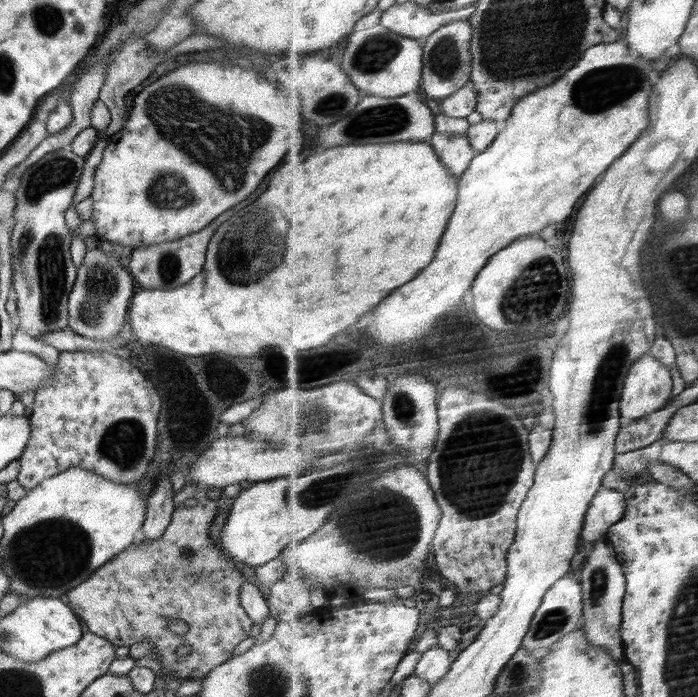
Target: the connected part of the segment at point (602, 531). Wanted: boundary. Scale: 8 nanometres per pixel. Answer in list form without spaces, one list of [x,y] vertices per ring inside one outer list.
[[[602,487],[587,514],[583,538],[596,544],[610,529],[624,520],[628,499],[624,492]]]

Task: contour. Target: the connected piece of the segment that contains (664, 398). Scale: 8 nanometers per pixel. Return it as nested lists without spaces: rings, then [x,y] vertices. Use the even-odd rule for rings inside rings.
[[[646,354],[644,358],[633,364],[625,384],[625,392],[621,401],[622,427],[666,409],[673,399],[674,389],[673,370],[664,366],[664,362],[660,358],[656,358],[654,354]]]

